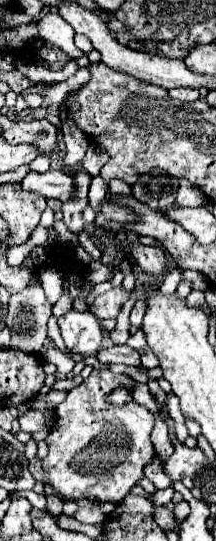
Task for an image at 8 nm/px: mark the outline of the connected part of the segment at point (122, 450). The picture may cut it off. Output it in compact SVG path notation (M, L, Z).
M93 369L79 387L67 393L65 401L55 409L57 421L45 439L49 455L41 461L35 457L35 439L25 443L29 469L37 481L49 483L71 501L93 495L117 503L129 495L143 477L145 465L155 457L151 443L155 415L135 401L129 405L109 405L105 397L119 387L133 391L135 381L127 375L115 375L109 369Z

